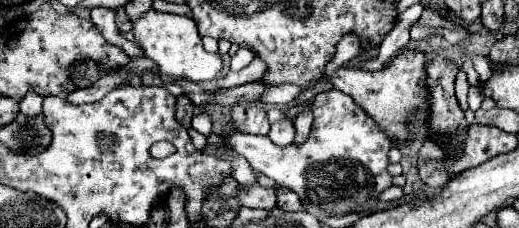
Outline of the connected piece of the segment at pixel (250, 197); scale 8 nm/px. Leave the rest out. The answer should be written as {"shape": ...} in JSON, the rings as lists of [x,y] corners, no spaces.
{"shape":[[[260,185],[254,187],[238,187],[238,197],[244,207],[260,207],[260,209],[272,209],[276,207],[276,191],[264,189]]]}

